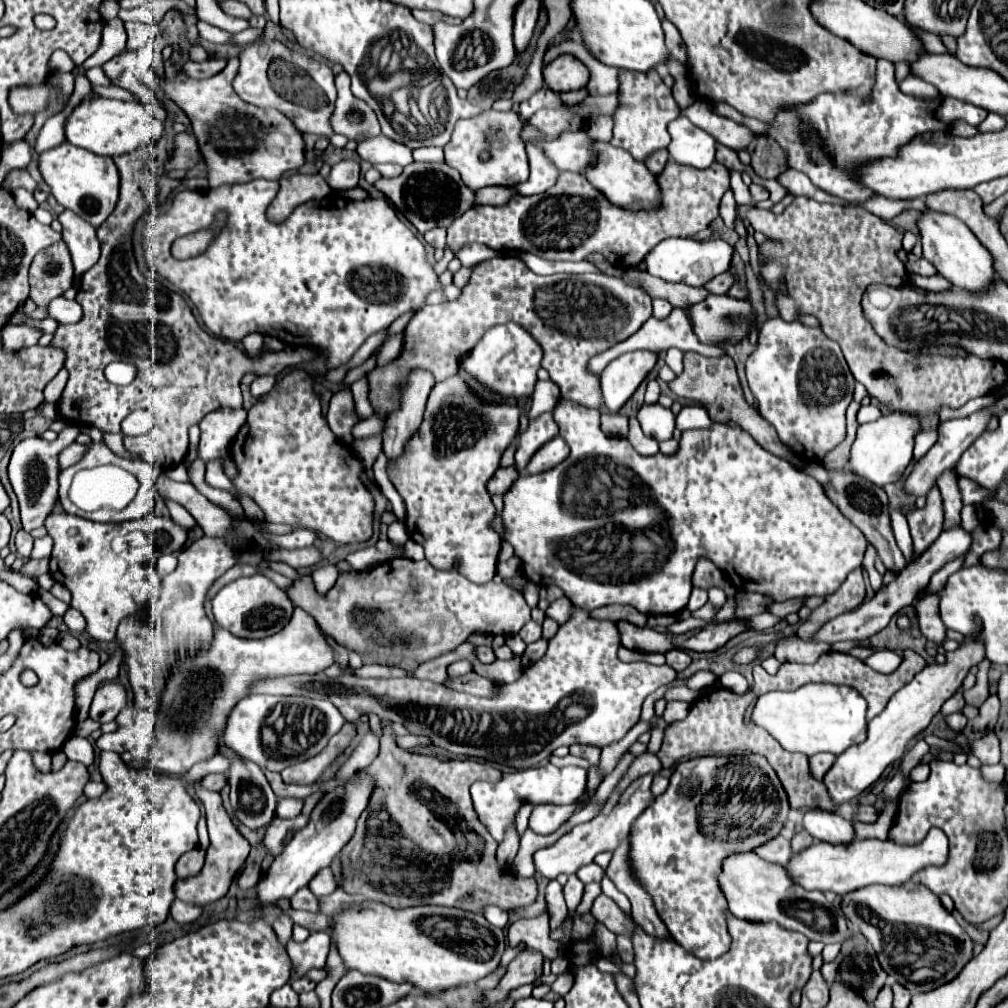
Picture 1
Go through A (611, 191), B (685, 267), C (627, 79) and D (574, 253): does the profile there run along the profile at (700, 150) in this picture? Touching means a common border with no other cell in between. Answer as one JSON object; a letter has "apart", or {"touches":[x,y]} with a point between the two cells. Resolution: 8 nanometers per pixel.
{"A":"apart","B":"apart","C":{"touches":[669,132]},"D":{"touches":[689,164]}}

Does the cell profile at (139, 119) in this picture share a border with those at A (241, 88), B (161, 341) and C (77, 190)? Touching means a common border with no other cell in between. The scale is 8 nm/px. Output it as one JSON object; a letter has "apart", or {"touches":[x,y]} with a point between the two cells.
{"A":"apart","B":{"touches":[135,149]},"C":{"touches":[88,150]}}

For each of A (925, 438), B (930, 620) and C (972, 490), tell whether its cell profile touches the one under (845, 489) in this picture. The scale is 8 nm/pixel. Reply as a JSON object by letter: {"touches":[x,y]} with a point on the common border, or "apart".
{"A":"apart","B":"apart","C":"apart"}

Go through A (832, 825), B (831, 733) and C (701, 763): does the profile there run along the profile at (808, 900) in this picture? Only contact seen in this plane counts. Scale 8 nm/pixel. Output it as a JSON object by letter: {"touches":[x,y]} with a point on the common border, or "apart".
{"A":"apart","B":"apart","C":{"touches":[719,874]}}

